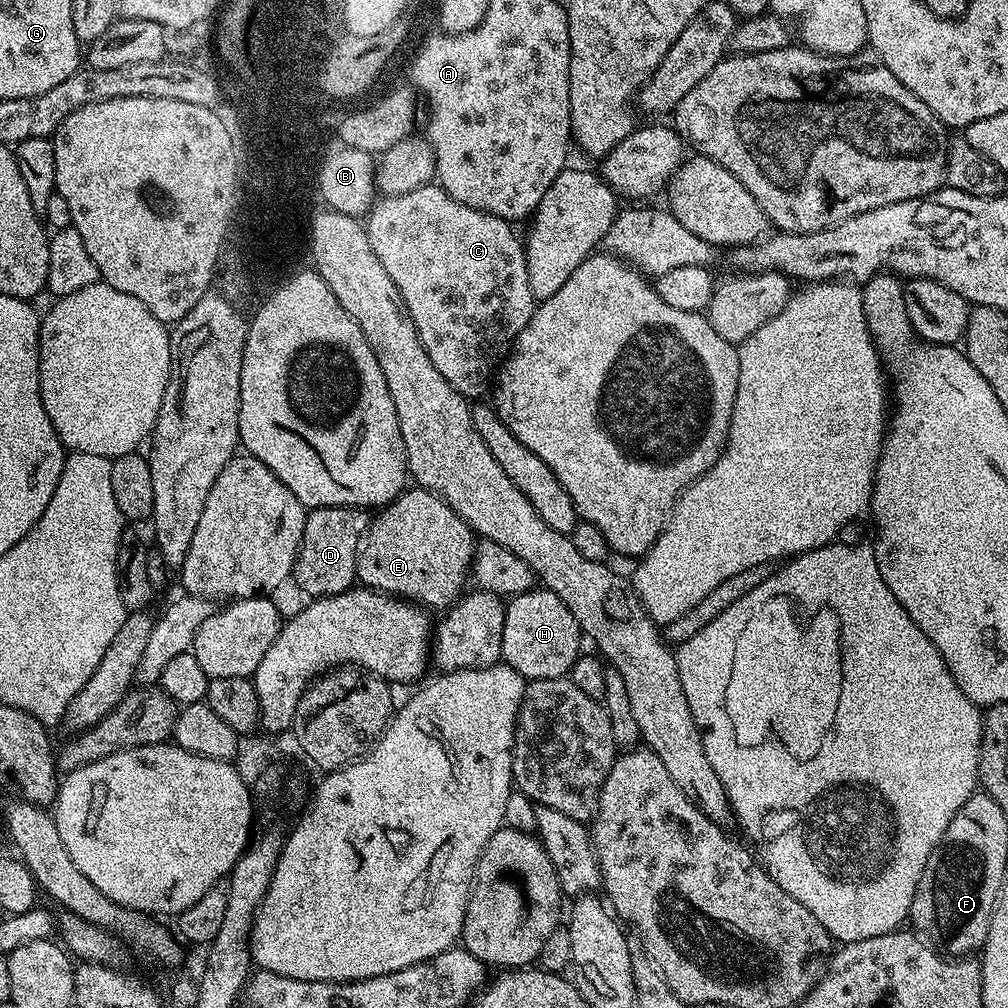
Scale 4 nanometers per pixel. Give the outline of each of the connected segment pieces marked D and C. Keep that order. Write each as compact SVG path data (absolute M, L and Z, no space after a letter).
M313 508L305 515L300 549L296 551L296 565L291 579L308 595L308 598L335 597L349 591L357 583L356 551L368 529L370 516L363 508Z
M432 182L406 194L383 197L366 216L370 250L382 264L382 270L386 270L390 282L394 282L400 303L414 322L430 362L465 398L483 397L480 395L488 380L487 372L497 367L496 355L515 341L534 311L534 299L527 284L525 245L521 237L512 233L512 228L509 221L490 218L486 212L459 204Z

